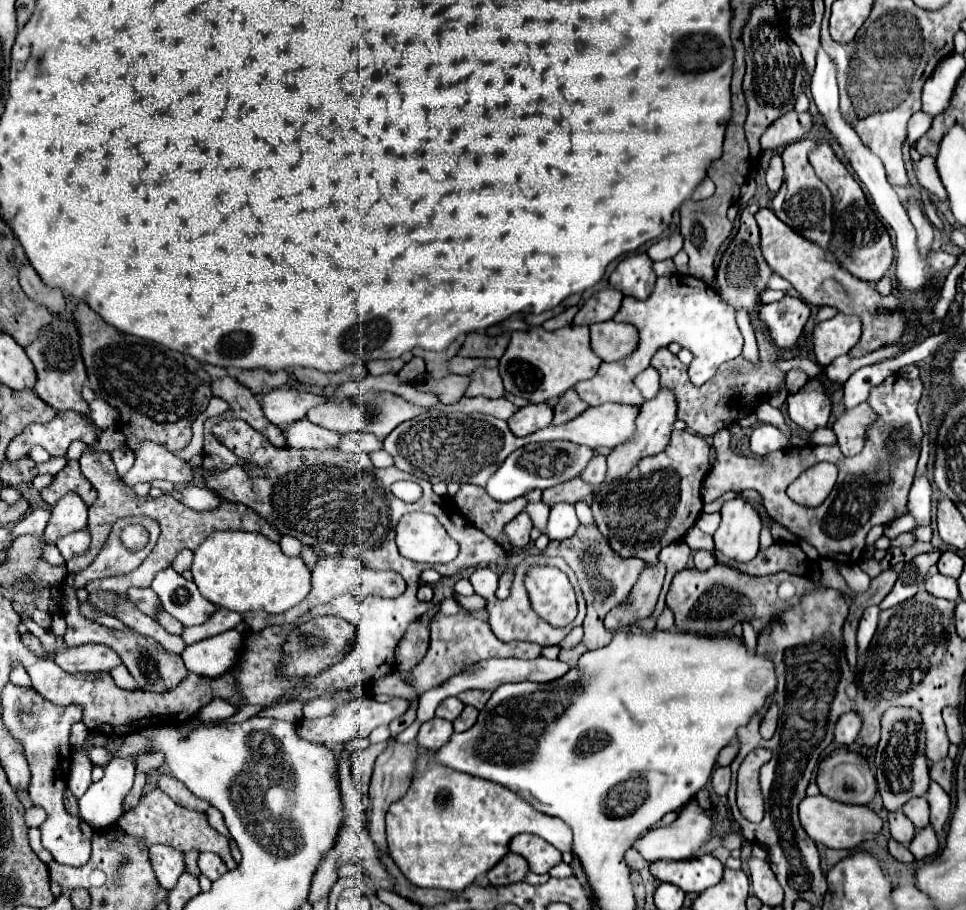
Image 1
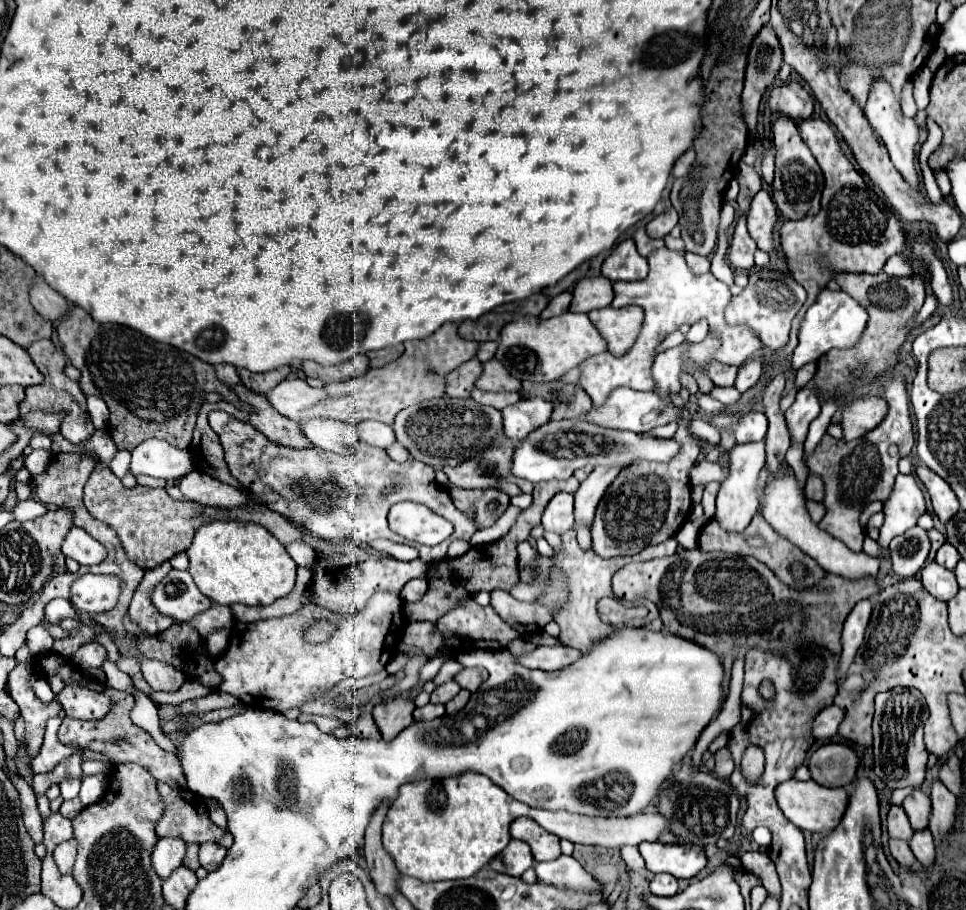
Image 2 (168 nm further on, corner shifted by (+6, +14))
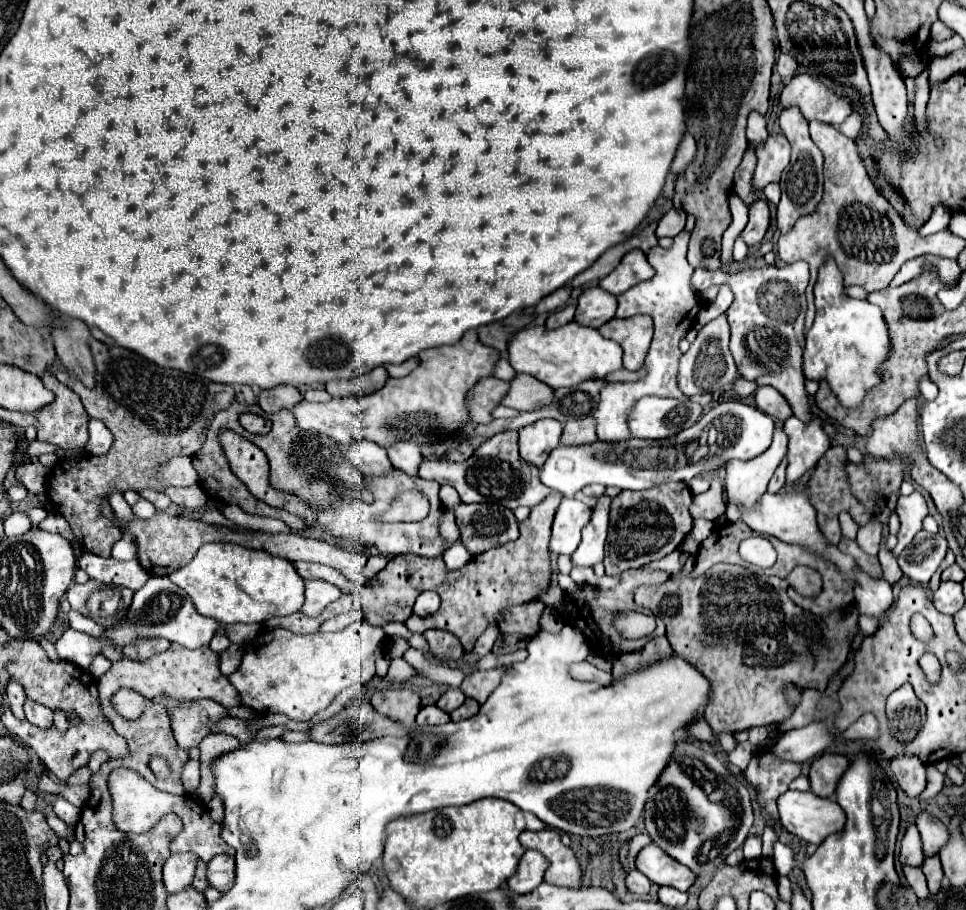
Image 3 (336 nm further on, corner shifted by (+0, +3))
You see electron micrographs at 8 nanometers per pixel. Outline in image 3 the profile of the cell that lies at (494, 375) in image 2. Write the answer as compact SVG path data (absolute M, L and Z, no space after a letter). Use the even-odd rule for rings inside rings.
M518 374L510 382L510 390L502 398L502 404L516 410L536 410L548 404L548 400L552 400L552 388L528 374Z

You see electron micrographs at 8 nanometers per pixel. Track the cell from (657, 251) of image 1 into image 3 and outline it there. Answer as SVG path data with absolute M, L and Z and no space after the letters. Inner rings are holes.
M670 210L658 222L656 236L658 238L664 238L664 236L674 238L676 234L680 234L684 230L684 224L686 224L686 212L684 210Z

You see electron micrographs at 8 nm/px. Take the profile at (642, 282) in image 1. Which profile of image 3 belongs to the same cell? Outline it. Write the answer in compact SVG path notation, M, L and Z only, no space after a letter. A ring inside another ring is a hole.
M632 250L628 252L622 262L606 276L600 280L600 288L606 292L612 292L614 296L620 296L628 288L650 280L654 276L654 268L648 264L646 256L642 250Z

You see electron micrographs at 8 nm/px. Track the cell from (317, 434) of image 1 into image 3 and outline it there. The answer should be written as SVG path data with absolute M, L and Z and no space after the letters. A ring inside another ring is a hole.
M362 440L362 442L346 444L346 446L340 444L338 448L340 448L340 456L348 460L362 476L380 476L392 470L386 450L374 442Z

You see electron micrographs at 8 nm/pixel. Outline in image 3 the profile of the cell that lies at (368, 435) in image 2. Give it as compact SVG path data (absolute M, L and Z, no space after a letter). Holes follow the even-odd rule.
M396 440L396 442L392 442L392 444L386 448L386 452L388 452L388 456L390 456L392 466L396 466L396 468L412 474L412 476L416 474L416 468L418 468L418 464L422 462L420 448L418 448L418 444L414 444L414 442L400 442L400 440Z

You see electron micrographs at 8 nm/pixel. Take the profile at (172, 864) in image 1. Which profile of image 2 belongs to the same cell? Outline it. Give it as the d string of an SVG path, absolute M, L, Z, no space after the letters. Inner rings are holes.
M164 837L158 841L154 853L152 853L152 865L160 879L170 877L174 869L178 869L186 855L186 843L182 839L170 839Z

